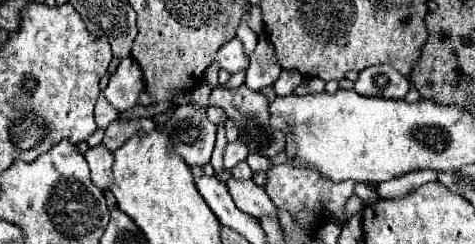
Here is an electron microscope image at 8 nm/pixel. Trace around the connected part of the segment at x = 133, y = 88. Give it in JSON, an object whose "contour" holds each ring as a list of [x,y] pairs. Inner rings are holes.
{"contour":[[[127,57],[127,59],[121,59],[121,63],[119,63],[117,71],[113,73],[113,77],[109,79],[103,95],[119,113],[122,113],[137,103],[138,96],[143,91],[145,91],[143,73],[141,73],[139,65],[135,63],[135,59]]]}

